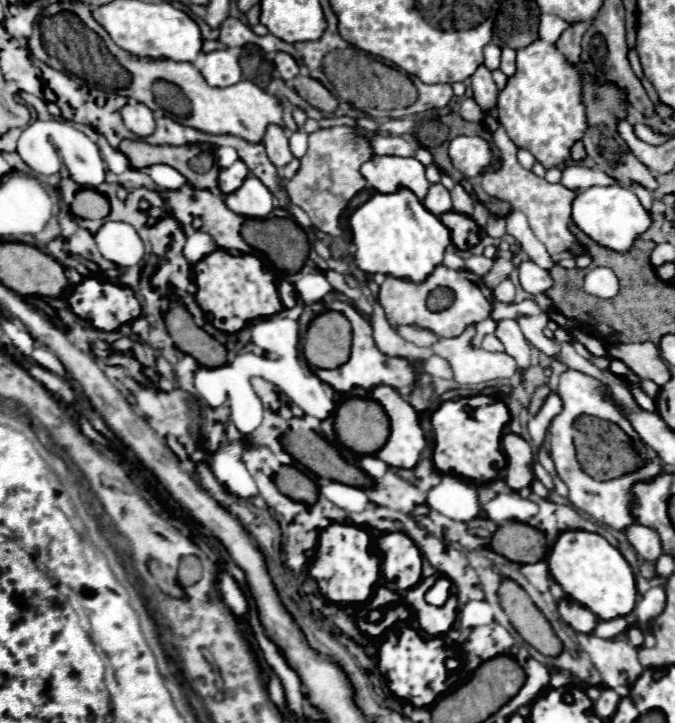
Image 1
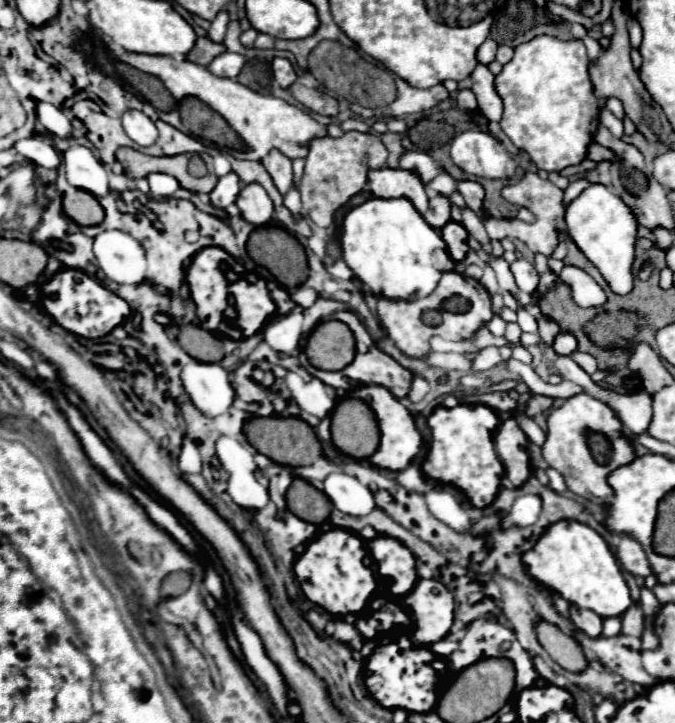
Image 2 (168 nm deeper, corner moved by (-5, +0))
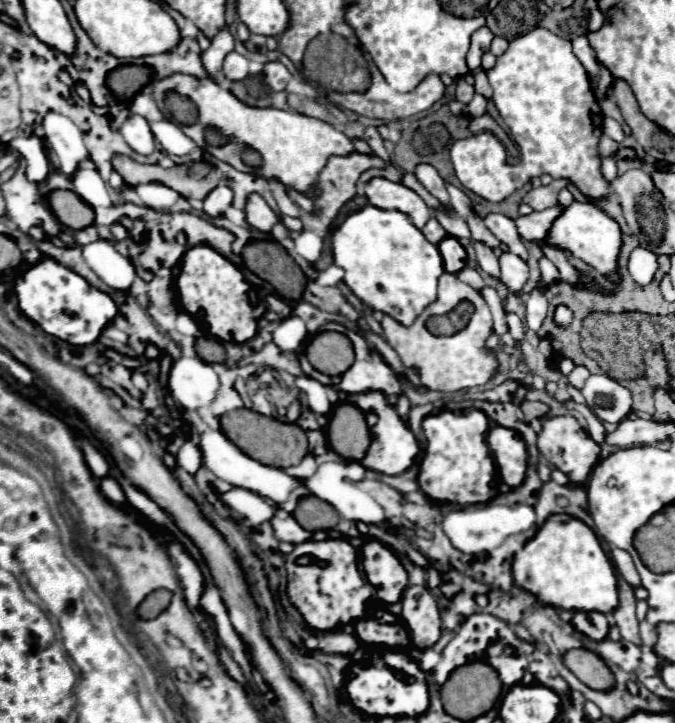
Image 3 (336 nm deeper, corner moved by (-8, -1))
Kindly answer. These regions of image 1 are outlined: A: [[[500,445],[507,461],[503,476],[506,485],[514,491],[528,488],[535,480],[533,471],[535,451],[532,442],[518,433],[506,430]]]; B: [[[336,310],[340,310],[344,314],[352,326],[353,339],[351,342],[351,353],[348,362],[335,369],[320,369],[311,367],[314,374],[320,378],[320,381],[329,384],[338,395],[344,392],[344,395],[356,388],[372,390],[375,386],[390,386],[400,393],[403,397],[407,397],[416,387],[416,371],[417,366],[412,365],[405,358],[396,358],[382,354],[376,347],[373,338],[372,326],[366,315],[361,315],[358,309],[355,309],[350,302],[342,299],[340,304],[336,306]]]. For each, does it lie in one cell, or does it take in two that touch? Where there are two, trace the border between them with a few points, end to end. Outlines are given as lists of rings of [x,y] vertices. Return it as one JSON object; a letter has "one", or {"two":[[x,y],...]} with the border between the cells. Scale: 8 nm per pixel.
{"A":"one","B":"one"}

